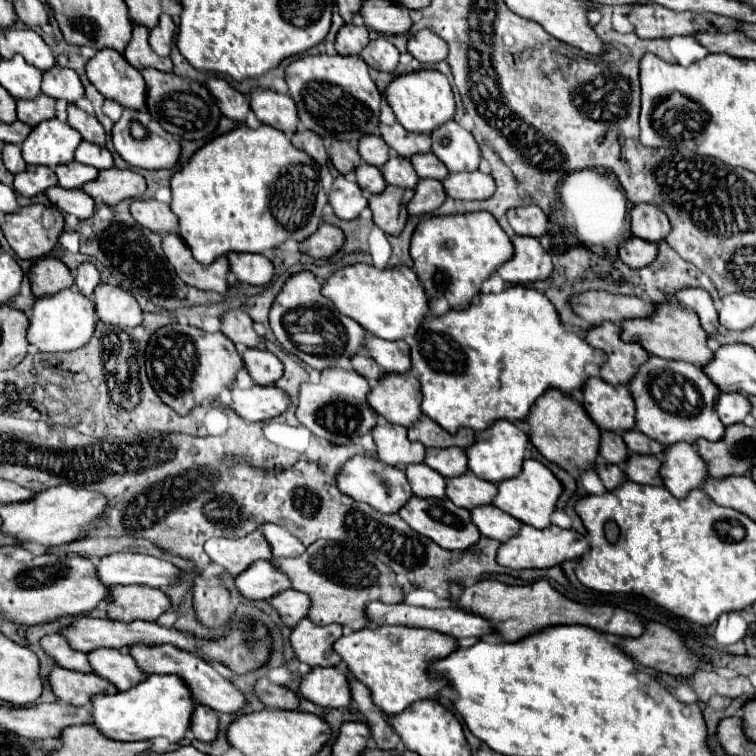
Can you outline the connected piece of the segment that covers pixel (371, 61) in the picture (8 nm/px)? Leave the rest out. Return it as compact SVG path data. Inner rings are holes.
M385 38L371 40L359 56L367 62L367 66L381 72L395 72L399 64L399 50Z

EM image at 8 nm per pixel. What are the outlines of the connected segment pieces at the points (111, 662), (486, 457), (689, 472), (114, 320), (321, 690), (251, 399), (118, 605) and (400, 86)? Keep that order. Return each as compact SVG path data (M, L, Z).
M97 648L87 656L93 666L93 672L113 682L119 690L129 690L149 676L135 664L129 652L119 652L113 648Z
M497 420L493 422L487 430L483 432L477 432L475 434L475 442L465 448L465 454L467 454L467 468L477 476L477 478L483 478L483 480L489 480L493 484L501 482L501 480L507 480L507 478L513 478L521 472L521 464L525 460L525 450L529 446L529 436L527 432L519 430L513 422L507 422L507 420Z
M677 442L665 446L659 474L663 476L665 488L673 496L685 498L689 490L701 488L703 480L707 478L707 464L699 458L693 444Z
M99 284L99 288L95 288L93 292L93 300L95 300L95 312L99 320L103 320L105 324L127 328L127 326L139 326L143 322L143 312L137 300L119 286Z
M313 668L301 680L301 696L323 708L351 706L351 688L347 670L339 668Z
M231 386L229 392L231 392L229 408L243 420L251 422L271 420L283 414L291 402L289 396L275 386L251 386L245 390L239 386Z
M113 586L111 600L105 608L113 620L153 622L171 608L171 600L163 590L147 586Z
M431 68L395 76L387 84L383 94L385 94L387 104L391 106L395 118L399 120L399 124L411 132L429 134L435 128L439 128L439 124L443 124L455 116L455 100L453 100L453 90L449 86L449 80L447 80L447 76L443 76L441 72L431 70Z

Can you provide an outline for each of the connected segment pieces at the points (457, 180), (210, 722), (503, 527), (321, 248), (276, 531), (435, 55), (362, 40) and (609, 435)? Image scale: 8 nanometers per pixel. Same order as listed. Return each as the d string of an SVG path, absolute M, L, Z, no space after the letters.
M479 170L473 172L449 172L443 178L443 190L455 200L487 200L495 192L495 180Z
M197 706L191 724L191 734L201 742L213 742L217 738L217 732L219 732L219 714L213 708Z
M477 506L471 510L471 522L479 528L479 532L487 538L495 538L499 542L507 542L515 532L519 532L521 522L509 516L507 512L487 506Z
M321 222L317 232L299 242L299 252L313 258L329 258L343 246L343 232L337 226Z
M263 524L263 536L269 540L273 548L275 558L297 558L307 548L301 544L299 538L295 538L287 528L275 526L275 524Z
M419 30L409 36L407 50L423 64L437 64L447 58L447 42L443 42L433 30Z
M343 24L335 36L335 50L343 56L359 54L363 44L367 44L367 42L369 42L369 32L365 26Z
M601 430L601 442L599 442L599 454L609 464L623 464L627 460L627 446L623 444L623 438L619 432Z

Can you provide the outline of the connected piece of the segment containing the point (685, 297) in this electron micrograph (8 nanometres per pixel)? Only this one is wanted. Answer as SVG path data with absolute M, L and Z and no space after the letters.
M683 288L683 290L677 290L675 296L683 306L693 308L697 312L705 332L709 332L709 334L717 332L717 328L719 328L717 310L713 308L711 296L703 288Z

